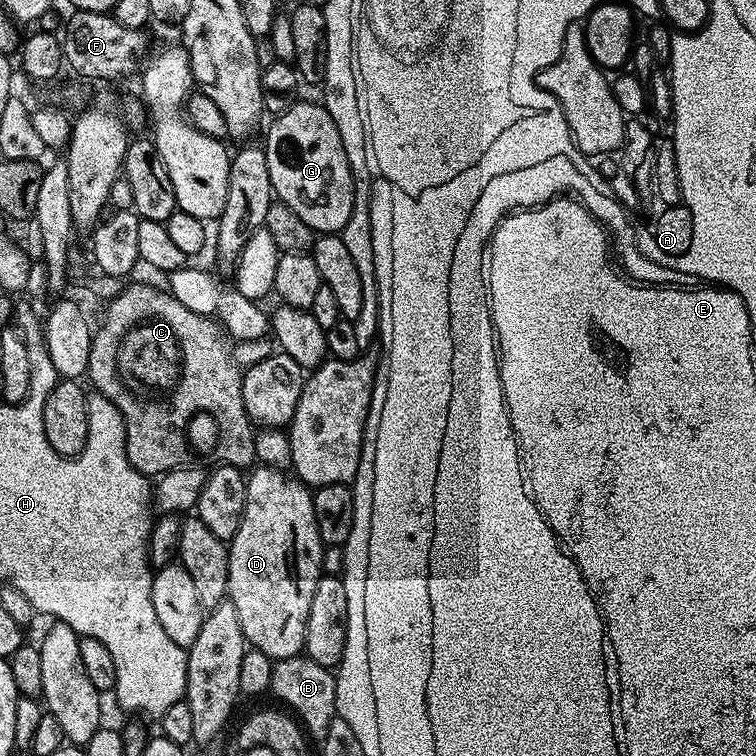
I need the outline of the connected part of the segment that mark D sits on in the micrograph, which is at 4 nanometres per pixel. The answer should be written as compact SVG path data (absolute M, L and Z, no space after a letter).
M256 466L246 476L246 506L238 534L228 544L227 599L238 610L242 634L251 647L262 651L275 662L304 652L306 618L310 618L310 601L322 575L326 545L320 539L315 522L313 493L295 475L283 468Z

